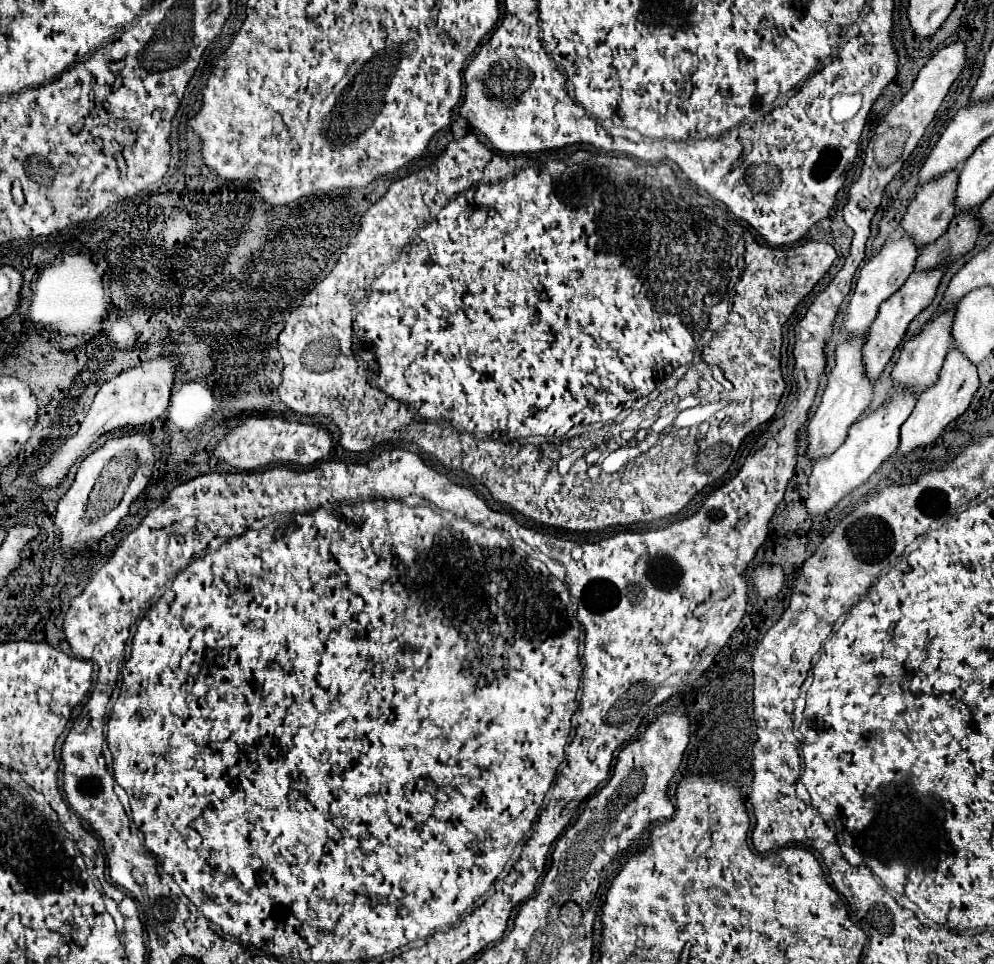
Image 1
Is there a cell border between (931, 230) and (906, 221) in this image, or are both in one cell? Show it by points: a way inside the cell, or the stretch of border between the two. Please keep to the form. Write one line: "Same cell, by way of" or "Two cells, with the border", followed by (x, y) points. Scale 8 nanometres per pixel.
Same cell, by way of (920, 220)

